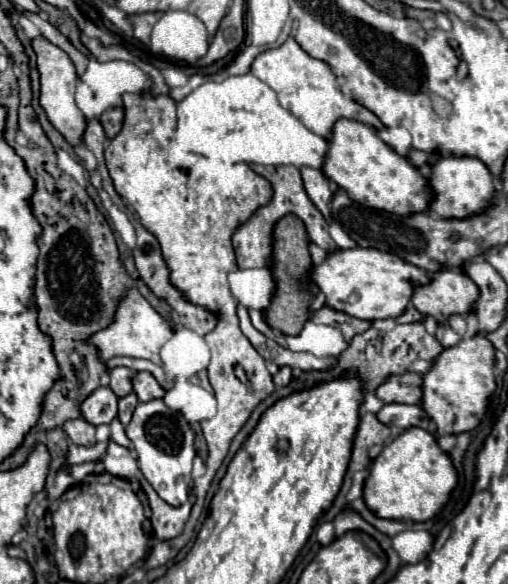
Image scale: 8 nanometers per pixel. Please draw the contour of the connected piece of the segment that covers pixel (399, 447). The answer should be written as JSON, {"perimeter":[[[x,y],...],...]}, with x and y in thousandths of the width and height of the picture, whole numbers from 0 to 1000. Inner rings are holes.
{"perimeter":[[[807,731],[764,759],[736,786],[717,827],[717,858],[724,872],[752,889],[843,892],[882,858],[894,830],[898,807],[886,783],[866,772],[854,745],[827,731]]]}

